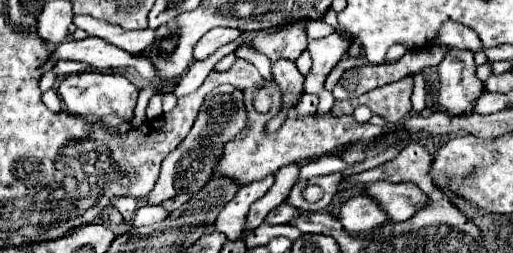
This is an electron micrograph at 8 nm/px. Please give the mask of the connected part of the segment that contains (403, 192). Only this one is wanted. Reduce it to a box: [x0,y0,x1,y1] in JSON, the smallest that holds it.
[364,183,428,223]

